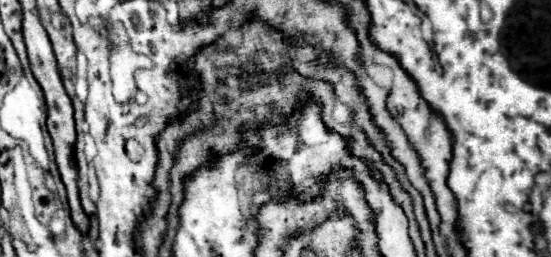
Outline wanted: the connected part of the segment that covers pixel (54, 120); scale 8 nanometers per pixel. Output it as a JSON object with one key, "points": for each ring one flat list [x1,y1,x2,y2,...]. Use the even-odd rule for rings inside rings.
{"points":[[32,70,32,74,34,74,34,78,38,80,38,84,44,90,44,98,46,98,46,106,48,106,46,126,48,126,48,132,50,132,52,142,54,142,54,154,56,154,56,164,58,164,60,176,62,176,62,182,64,182,66,192,68,192,68,206,70,206,72,220,74,220,76,228,82,234,86,234,88,228,90,228,90,220,84,214,84,210,80,206,80,198,78,198,78,166,76,166,76,158,74,158,76,130,74,130,74,108,72,108,72,100,70,100,70,96,66,94,66,90,62,86,62,78,60,78,60,72,58,70]]}

